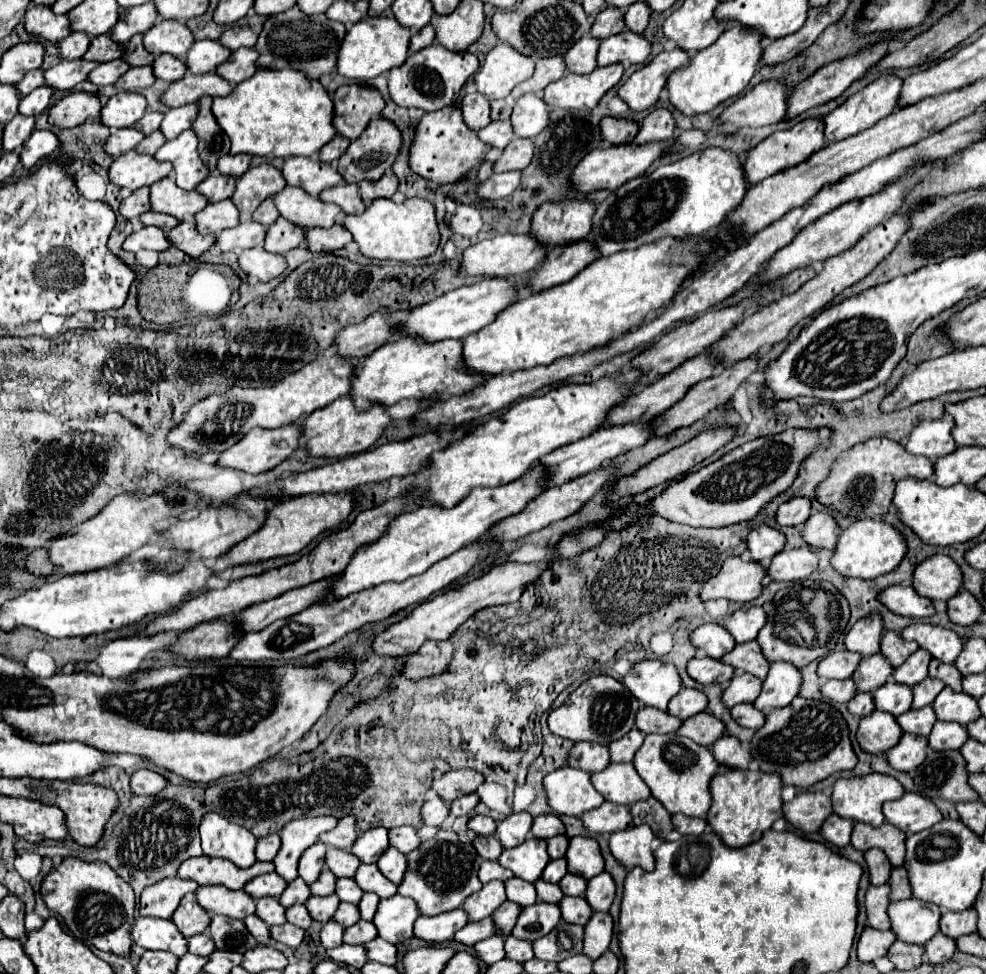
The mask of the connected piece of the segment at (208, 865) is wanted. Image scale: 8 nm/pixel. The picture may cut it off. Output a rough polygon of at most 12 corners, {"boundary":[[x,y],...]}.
{"boundary":[[189,858],[179,876],[197,884],[243,888],[273,872],[273,862],[237,868],[225,858]]}

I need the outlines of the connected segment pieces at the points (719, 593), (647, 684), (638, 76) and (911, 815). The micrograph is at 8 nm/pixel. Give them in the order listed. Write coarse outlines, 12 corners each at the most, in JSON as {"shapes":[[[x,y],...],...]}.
{"shapes":[[[741,556],[725,560],[701,598],[751,602],[765,566]],[[643,660],[623,684],[643,706],[665,710],[681,690],[671,662]],[[681,48],[631,74],[619,96],[633,112],[659,100],[669,76],[689,64]],[[907,792],[883,804],[885,820],[905,834],[943,820],[925,796]]]}

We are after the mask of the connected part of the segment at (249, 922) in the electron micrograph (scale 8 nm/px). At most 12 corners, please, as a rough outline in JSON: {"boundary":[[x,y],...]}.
{"boundary":[[255,914],[245,918],[259,944],[271,942],[269,926]]}

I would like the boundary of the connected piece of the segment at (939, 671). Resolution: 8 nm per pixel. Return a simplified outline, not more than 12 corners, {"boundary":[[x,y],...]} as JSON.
{"boundary":[[931,660],[929,676],[961,692],[963,674],[955,664]]}

